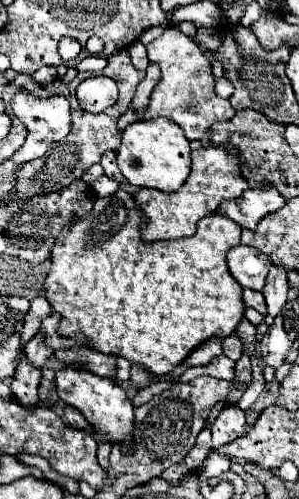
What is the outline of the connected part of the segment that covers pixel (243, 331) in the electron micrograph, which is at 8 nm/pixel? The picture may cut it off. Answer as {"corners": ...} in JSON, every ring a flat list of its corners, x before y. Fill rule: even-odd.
{"corners":[[243,318,241,324,237,326,237,336,241,338,241,342,243,342,243,346,245,346,245,352,247,352,247,354,253,354,255,344,257,344,257,340,255,340,255,326,249,324,249,322]]}

